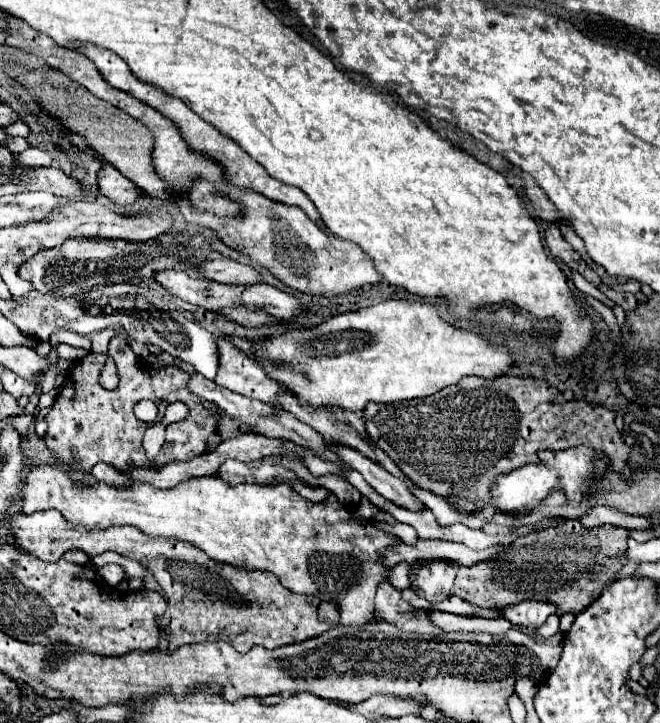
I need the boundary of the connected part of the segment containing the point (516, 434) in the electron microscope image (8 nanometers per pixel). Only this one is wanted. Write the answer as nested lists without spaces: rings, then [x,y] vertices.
[[[464,377],[456,385],[448,385],[442,391],[412,401],[400,401],[392,405],[368,403],[364,409],[366,429],[370,439],[396,461],[396,465],[422,489],[428,489],[436,495],[448,495],[450,489],[470,493],[470,499],[480,499],[488,495],[492,487],[492,479],[500,473],[510,473],[516,467],[536,463],[538,451],[560,451],[586,445],[604,451],[608,455],[608,463],[598,461],[596,471],[602,473],[606,467],[616,471],[624,471],[628,463],[628,455],[632,451],[630,445],[620,437],[618,427],[614,425],[614,413],[602,405],[596,409],[584,401],[564,401],[562,393],[540,379],[530,377],[494,377],[494,379],[478,379]]]

